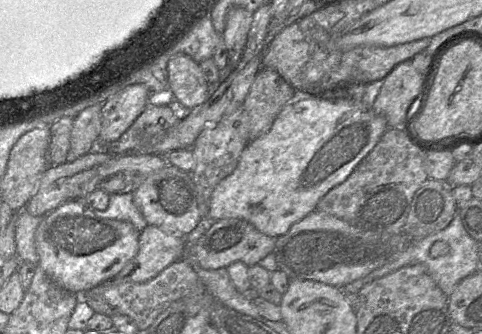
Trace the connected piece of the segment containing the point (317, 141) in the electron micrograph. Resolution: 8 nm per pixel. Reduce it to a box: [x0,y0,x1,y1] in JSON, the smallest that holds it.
[208,81,388,238]

